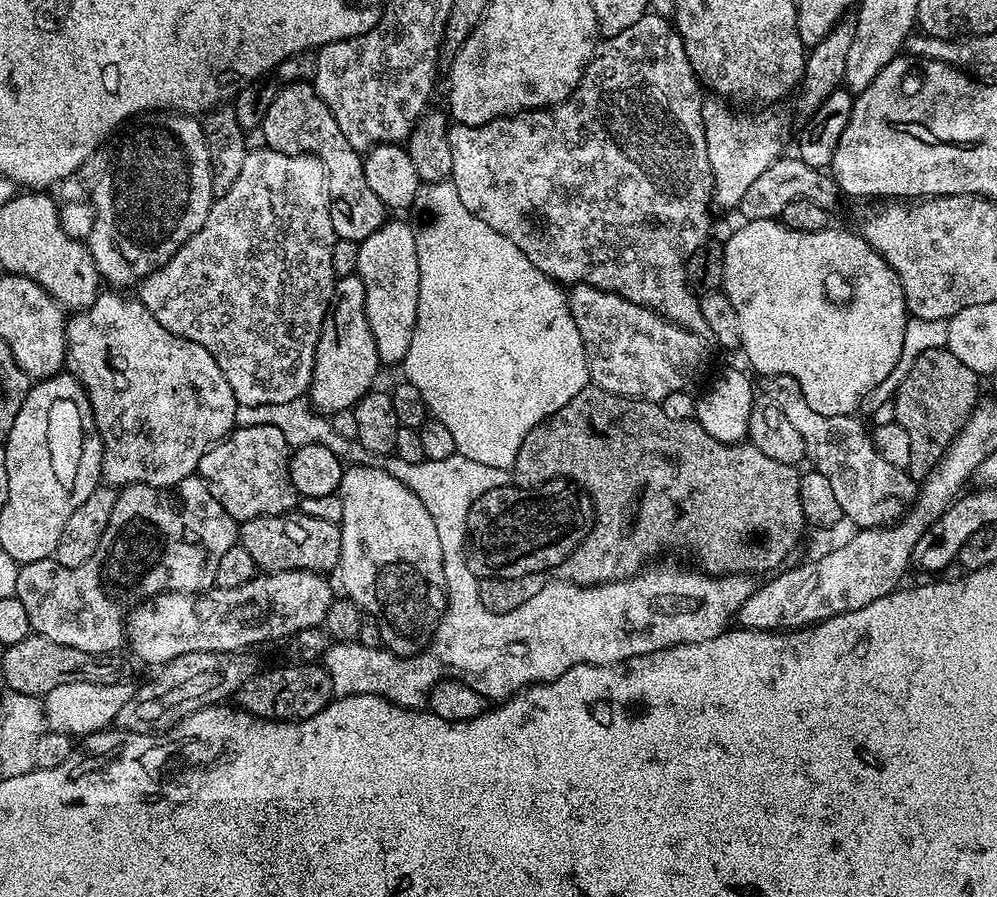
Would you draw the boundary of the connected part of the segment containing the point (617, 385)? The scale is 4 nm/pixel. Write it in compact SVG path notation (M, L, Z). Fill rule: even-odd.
M578 284L567 293L567 297L574 326L578 326L578 334L582 334L591 383L610 394L661 403L668 394L687 389L688 383L699 374L700 367L708 356L707 350L704 349L705 337L677 324L671 324L666 317L618 294L603 292L602 289L591 288L588 284Z

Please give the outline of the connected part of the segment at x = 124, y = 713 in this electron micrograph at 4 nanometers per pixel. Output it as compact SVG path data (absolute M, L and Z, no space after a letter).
M248 650L195 652L182 654L169 664L159 665L155 669L156 677L133 691L130 702L122 706L115 723L129 732L167 733L179 720L186 718L188 713L235 697L244 683L258 671L258 665L252 654Z

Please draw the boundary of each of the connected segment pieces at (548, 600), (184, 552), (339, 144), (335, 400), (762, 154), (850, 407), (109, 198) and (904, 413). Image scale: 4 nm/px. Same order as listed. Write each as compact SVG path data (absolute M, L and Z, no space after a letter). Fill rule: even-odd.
M395 454L387 457L383 461L382 467L388 471L391 476L398 478L398 482L402 482L414 494L418 494L418 498L422 498L422 506L426 506L426 510L430 510L430 518L434 518L434 527L438 530L438 542L442 542L442 562L444 563L444 577L448 583L448 606L444 609L444 614L440 618L440 623L436 625L430 636L430 643L425 647L424 651L411 657L405 658L396 656L387 648L381 646L379 648L371 648L370 646L362 646L355 640L342 640L339 642L329 643L328 649L325 650L322 663L330 676L332 683L332 691L337 697L353 696L354 694L374 694L375 696L384 696L391 704L397 704L403 708L423 709L428 702L428 696L432 693L432 687L439 680L448 677L463 678L468 685L474 690L478 690L489 701L503 702L508 699L514 692L519 692L522 688L527 688L529 684L543 684L549 680L557 680L562 674L566 674L566 670L570 670L579 664L620 664L623 660L629 660L635 656L645 656L651 652L657 652L663 648L669 648L675 644L693 644L694 642L706 642L710 638L714 638L722 631L725 631L733 623L734 617L737 615L743 603L750 598L754 589L754 584L748 581L749 577L744 574L700 574L704 576L694 576L692 574L650 574L648 570L641 571L635 576L631 576L625 580L618 580L615 583L602 583L599 585L585 586L577 582L567 582L568 584L556 584L550 582L546 586L542 586L542 590L538 590L538 594L534 594L534 598L530 598L527 602L522 602L522 606L518 606L518 610L510 610L509 612L493 612L492 609L486 607L480 597L480 580L472 573L468 565L466 555L466 537L468 535L468 515L474 506L474 502L482 494L486 494L495 488L505 487L510 480L509 469L499 468L498 466L485 466L483 462L474 462L474 458L466 458L459 454L450 458L442 458L441 460L423 460L417 464L410 462L402 462L402 458L398 458Z
M199 475L187 476L182 483L177 484L171 490L155 488L149 484L129 484L117 491L114 512L110 514L106 534L102 534L102 542L98 542L98 550L94 550L94 554L90 558L86 558L86 562L82 562L82 566L63 568L54 558L21 564L16 569L16 591L14 594L22 602L22 606L26 606L26 615L30 618L30 626L35 635L45 636L50 638L50 642L58 642L62 646L70 646L74 650L82 650L88 652L91 656L100 658L105 655L103 652L116 652L120 647L122 649L125 647L126 621L130 608L129 605L120 604L120 600L139 602L149 600L150 597L163 592L206 592L216 583L218 565L223 555L226 554L226 550L230 550L230 546L234 546L236 543L238 543L238 521L230 514L226 514L222 502L218 502L218 498L214 498L214 494L210 494L210 490L205 486Z
M311 83L288 84L276 93L262 125L263 143L277 152L311 154L320 159L328 173L328 209L330 222L341 240L365 240L386 223L386 209L378 194L370 190L361 153L342 134L334 114L322 102Z
M355 274L339 277L322 322L322 334L318 334L314 374L307 399L317 413L329 418L338 410L353 409L366 393L373 391L376 371L381 368L378 346L374 346L374 336L366 322L366 290Z
M705 99L700 109L706 134L706 158L710 158L712 171L712 198L717 209L735 209L746 189L785 151L784 124L772 110L761 111L764 112L761 116L751 120L744 112L724 108L723 99L711 99Z
M750 220L741 223L741 228L724 245L724 283L722 290L730 298L730 306L738 313L738 326L742 326L740 348L746 359L752 363L751 371L765 376L789 376L802 386L802 394L810 406L810 410L818 410L818 414L827 416L850 416L859 409L862 398L870 394L882 382L886 382L886 374L898 366L898 358L902 354L902 338L906 338L906 326L910 313L906 306L904 291L900 285L898 274L878 253L864 241L864 237L855 231L847 232L844 228L829 226L817 232L799 232L790 230L786 225L775 220Z
M157 110L141 115L135 122L129 123L123 132L124 137L108 169L92 188L92 229L86 241L96 269L112 286L135 285L141 278L161 268L191 236L202 230L214 203L204 125L195 115Z
M946 346L926 350L926 354L910 366L910 374L902 378L902 386L898 386L894 397L894 420L910 438L910 466L906 471L913 480L920 482L931 474L953 438L962 430L981 399L980 380L981 377L954 358Z

